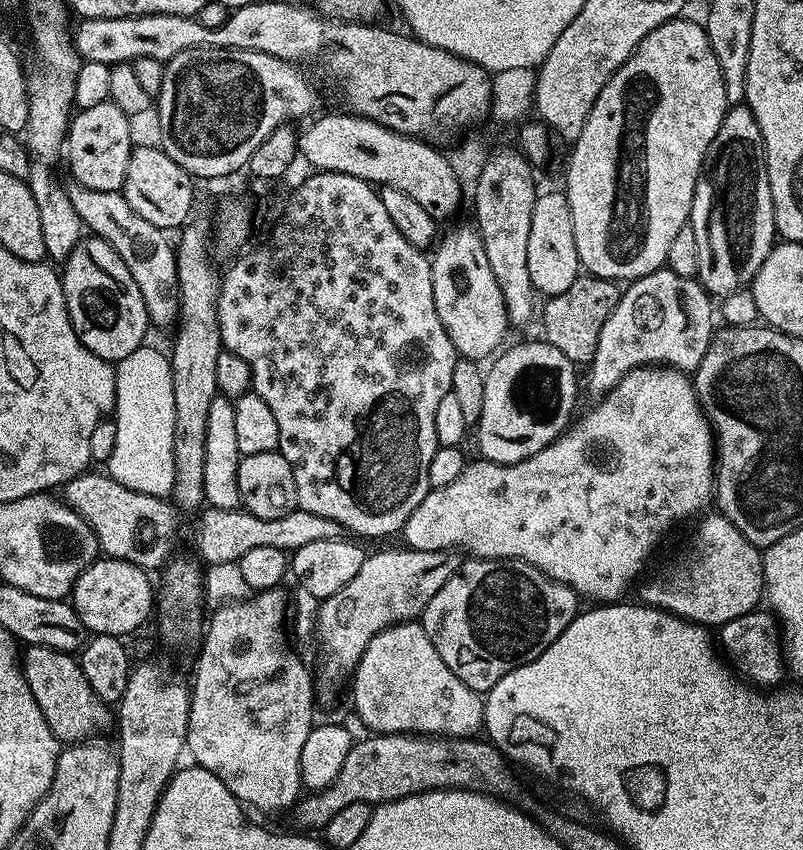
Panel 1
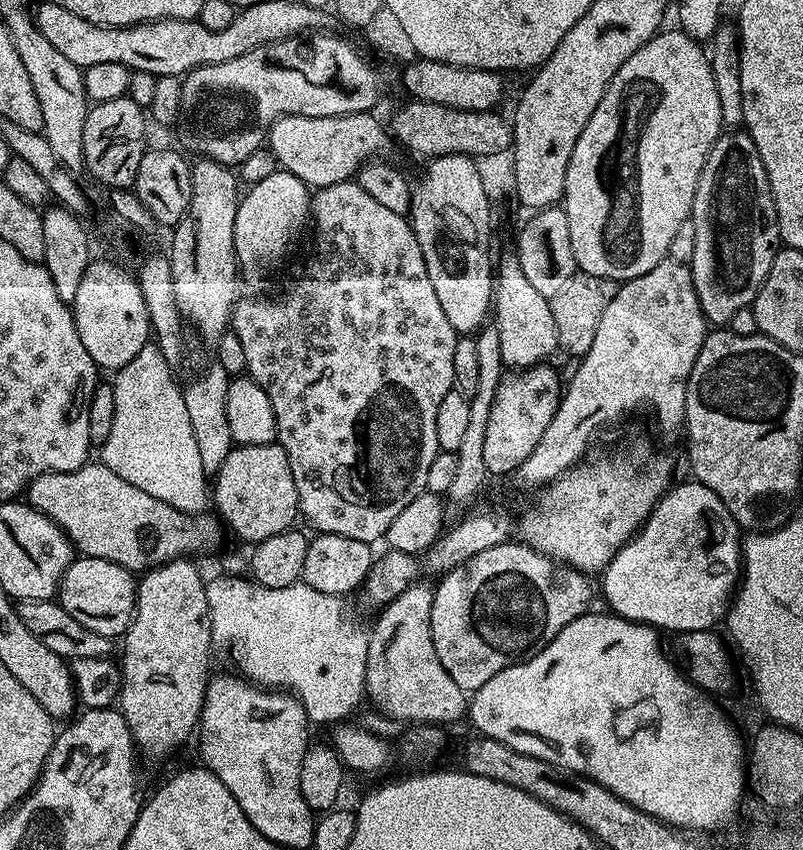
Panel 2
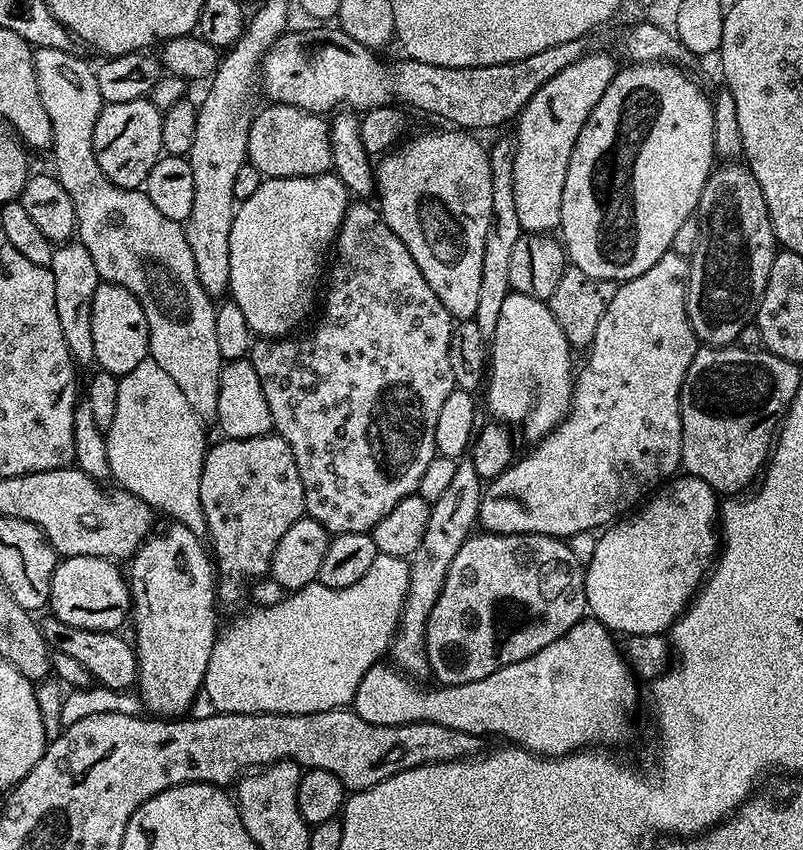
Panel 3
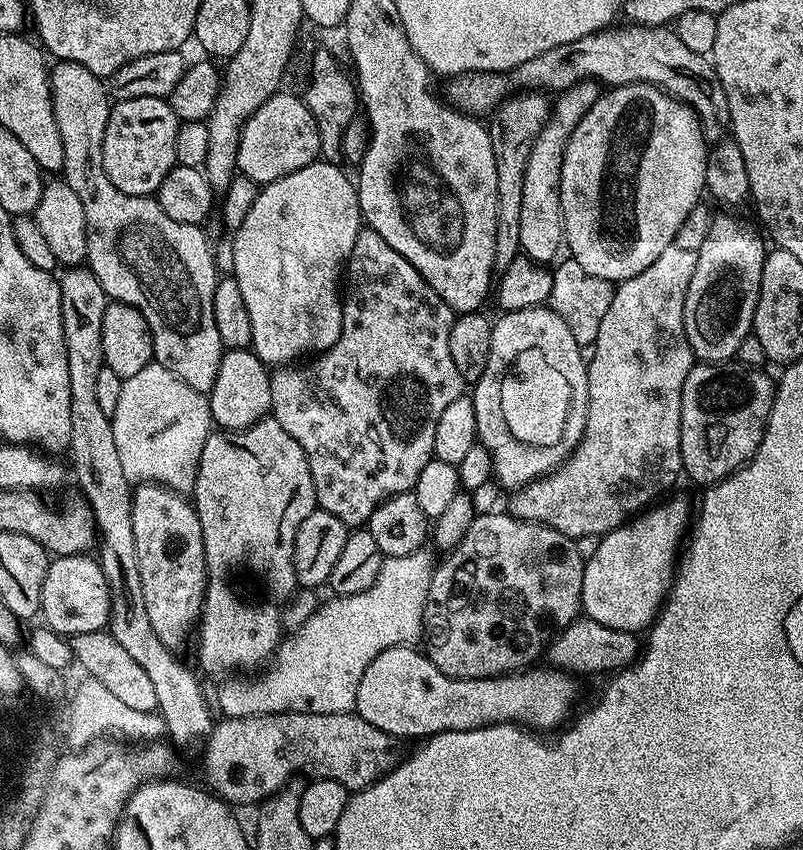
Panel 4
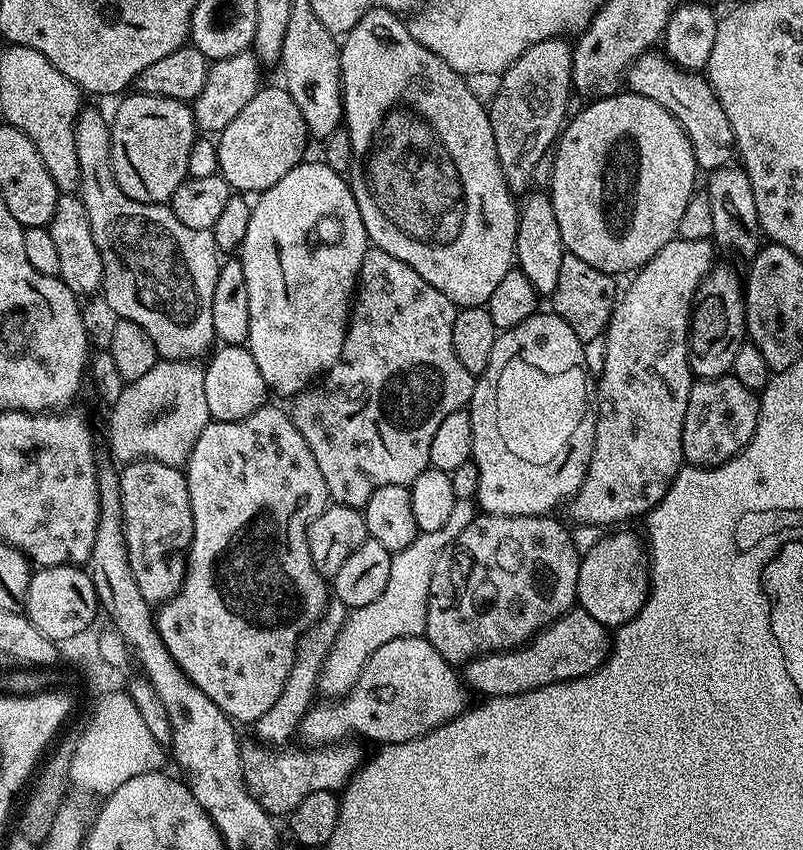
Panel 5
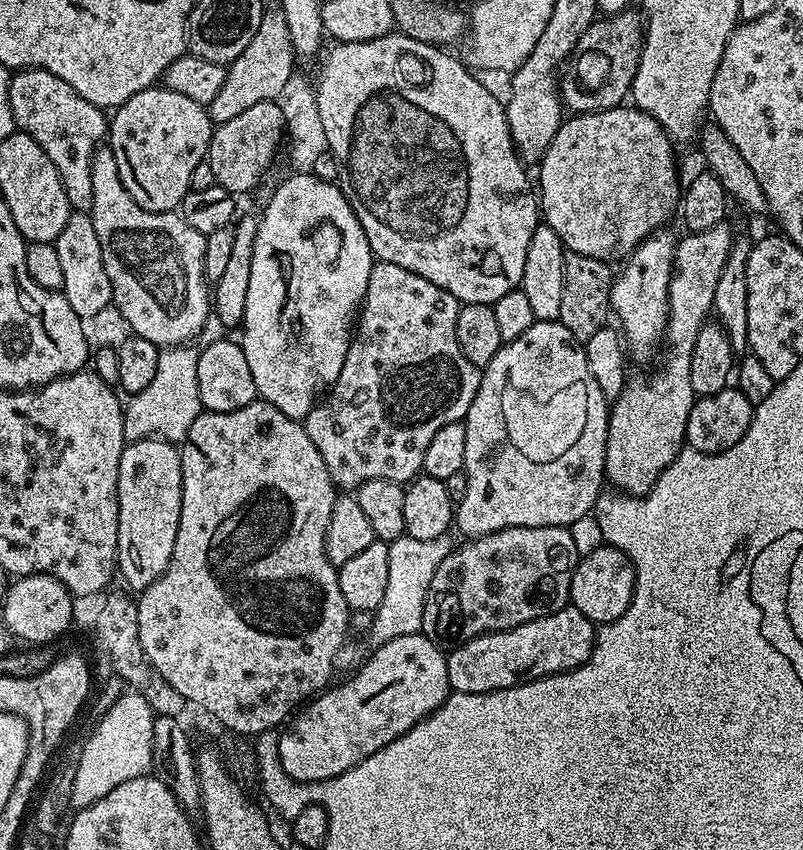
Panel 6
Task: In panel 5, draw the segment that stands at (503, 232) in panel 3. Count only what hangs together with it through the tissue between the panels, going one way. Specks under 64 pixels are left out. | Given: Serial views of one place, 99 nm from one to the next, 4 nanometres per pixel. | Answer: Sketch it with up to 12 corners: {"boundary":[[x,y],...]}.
{"boundary":[[573,45],[527,48],[488,108],[508,189],[527,193],[569,115]]}

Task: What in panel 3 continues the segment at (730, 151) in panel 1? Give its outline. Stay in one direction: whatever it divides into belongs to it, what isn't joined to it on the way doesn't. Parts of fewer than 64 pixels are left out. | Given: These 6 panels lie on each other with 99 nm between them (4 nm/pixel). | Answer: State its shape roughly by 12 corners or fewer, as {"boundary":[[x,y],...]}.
{"boundary":[[744,162],[713,167],[695,215],[688,321],[735,345],[778,251]]}

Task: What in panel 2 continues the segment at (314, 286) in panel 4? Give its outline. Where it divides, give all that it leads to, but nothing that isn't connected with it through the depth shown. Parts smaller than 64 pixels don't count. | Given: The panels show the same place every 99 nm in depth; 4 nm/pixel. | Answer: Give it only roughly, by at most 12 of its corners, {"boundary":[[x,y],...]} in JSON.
{"boundary":[[277,170],[240,197],[239,271],[276,268],[310,220],[310,189]]}

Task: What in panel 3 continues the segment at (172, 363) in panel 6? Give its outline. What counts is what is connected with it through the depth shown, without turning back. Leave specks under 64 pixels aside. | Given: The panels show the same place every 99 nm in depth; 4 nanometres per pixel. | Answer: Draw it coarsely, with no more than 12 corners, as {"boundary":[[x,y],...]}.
{"boundary":[[146,359],[119,377],[123,491],[207,537],[205,421]]}

